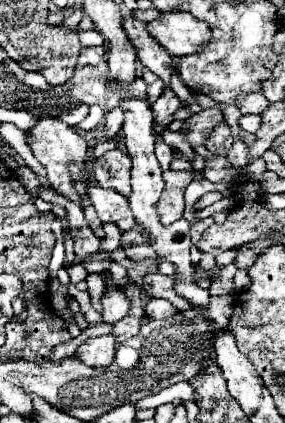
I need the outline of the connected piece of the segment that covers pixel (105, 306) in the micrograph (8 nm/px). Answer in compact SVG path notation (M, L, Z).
M106 290L102 296L102 318L108 324L116 324L118 320L122 320L128 310L130 310L130 298L122 292L122 290Z

